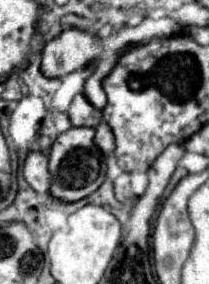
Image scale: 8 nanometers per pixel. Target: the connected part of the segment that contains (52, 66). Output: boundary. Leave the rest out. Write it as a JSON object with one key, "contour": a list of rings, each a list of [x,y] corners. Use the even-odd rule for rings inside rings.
{"contour":[[[169,16],[165,18],[143,18],[139,26],[123,26],[119,32],[113,32],[111,36],[107,38],[99,38],[95,34],[89,34],[85,30],[79,30],[79,28],[69,28],[69,30],[63,30],[59,36],[55,36],[53,40],[49,40],[41,52],[41,74],[45,78],[63,78],[67,74],[73,74],[75,70],[79,68],[85,68],[89,64],[95,64],[95,70],[89,74],[89,78],[85,80],[83,84],[83,94],[87,94],[87,100],[91,102],[91,106],[95,106],[97,110],[103,110],[103,106],[107,104],[107,96],[101,88],[101,80],[111,72],[111,68],[115,66],[117,58],[129,48],[129,46],[135,46],[135,44],[145,44],[149,42],[151,38],[159,36],[173,36],[173,34],[181,34],[185,28],[179,26],[175,20],[171,20]]]}

